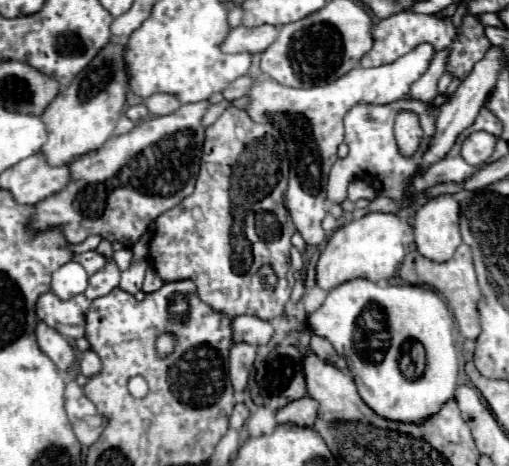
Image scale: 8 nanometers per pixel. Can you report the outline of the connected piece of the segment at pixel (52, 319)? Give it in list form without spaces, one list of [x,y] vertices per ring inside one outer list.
[[[48,291],[36,301],[38,319],[70,339],[84,337],[88,309],[90,309],[90,301],[84,295],[76,295],[74,299],[62,301]]]

